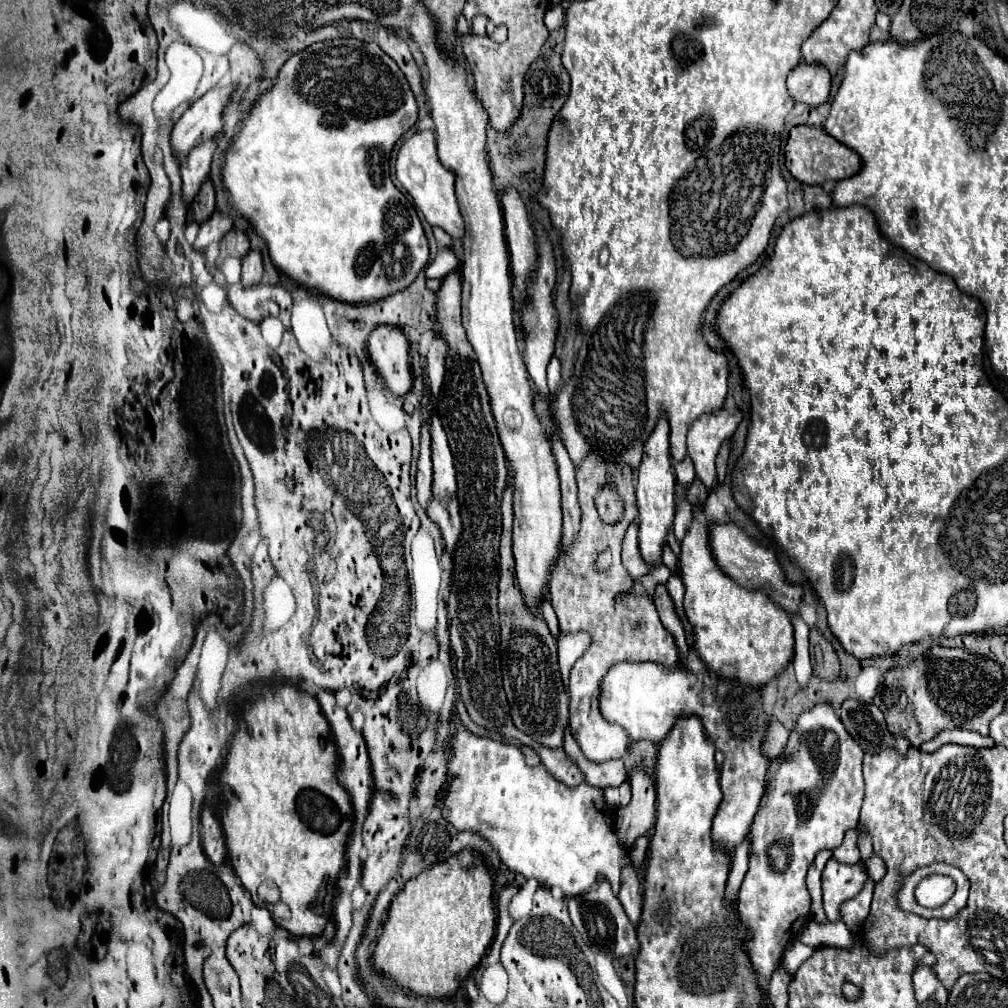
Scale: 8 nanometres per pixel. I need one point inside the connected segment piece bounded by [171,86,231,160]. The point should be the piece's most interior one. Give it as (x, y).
(203, 120)

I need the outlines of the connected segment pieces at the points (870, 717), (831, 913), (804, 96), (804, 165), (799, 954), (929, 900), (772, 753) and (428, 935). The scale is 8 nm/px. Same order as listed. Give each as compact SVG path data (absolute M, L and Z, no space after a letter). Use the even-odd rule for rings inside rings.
M845 700L841 706L841 722L865 752L895 750L903 754L911 748L905 736L891 736L891 732L887 732L883 712L875 704Z
M827 860L823 870L823 906L829 922L841 920L841 904L857 896L867 880L867 874L859 864L841 864L837 860Z
M803 62L787 78L787 88L797 104L807 104L817 108L829 98L831 76L825 68L809 66Z
M797 126L791 130L789 134L789 142L785 146L785 166L791 172L791 176L803 184L825 184L829 180L843 180L853 176L859 170L859 156L845 148L841 142L837 142L835 138L827 136L821 128L809 128L809 126Z
M795 940L795 942L791 942L791 944L787 946L787 950L785 950L783 958L781 958L781 966L785 966L789 974L795 974L795 972L799 970L799 966L801 966L807 958L811 958L813 952L815 952L815 948L805 946L805 944L801 944L799 940Z
M933 875L923 880L917 890L915 898L923 906L939 906L947 901L955 889L955 882L952 878L943 875ZM947 884L947 886L945 886Z
M769 718L769 726L763 738L763 756L769 758L779 756L787 744L787 738L789 738L789 730L777 718Z
M463 850L459 852L457 856L445 860L443 864L435 864L433 868L421 872L417 878L409 880L405 884L405 888L393 898L391 902L391 908L387 912L387 918L383 920L383 926L381 926L381 936L377 938L377 944L373 948L373 966L377 972L383 972L385 978L391 978L393 982L397 982L399 986L407 988L409 992L421 996L421 998L433 998L433 1000L445 1000L445 998L451 998L455 996L455 992L459 990L461 986L461 980L465 980L473 968L479 964L481 956L487 952L491 940L493 940L493 934L495 934L495 910L493 910L493 902L491 902L491 888L493 888L493 882L491 882L491 876L489 876L489 870L487 870L487 864L483 862L483 858L471 850Z

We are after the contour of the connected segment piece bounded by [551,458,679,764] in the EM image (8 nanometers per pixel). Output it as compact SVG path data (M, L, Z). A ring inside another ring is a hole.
M587 458L577 468L577 486L579 486L579 504L581 504L581 532L577 534L577 540L571 544L569 552L565 552L565 548L561 550L559 566L555 566L555 572L551 572L551 604L559 618L561 632L565 634L587 632L591 638L587 652L571 668L569 728L573 738L581 746L583 756L595 764L601 764L607 760L623 758L623 754L627 752L627 744L631 740L627 732L619 728L619 724L609 724L607 720L603 720L599 712L597 698L599 698L601 678L617 662L649 660L663 666L677 666L679 658L677 658L675 640L661 624L657 608L651 598L629 596L621 602L615 602L615 596L629 592L633 584L631 576L621 564L621 542L625 530L637 518L635 484L633 484L631 470L627 466L619 466L619 464L613 466L613 464L603 464L597 458ZM607 466L613 468L611 474L607 474ZM607 480L613 482L619 498L625 502L625 514L617 524L603 522L595 508L595 496L607 486ZM605 550L611 550L613 562L607 570L595 570L595 560Z

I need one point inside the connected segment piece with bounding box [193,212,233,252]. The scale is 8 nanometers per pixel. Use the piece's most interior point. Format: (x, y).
(213, 230)

